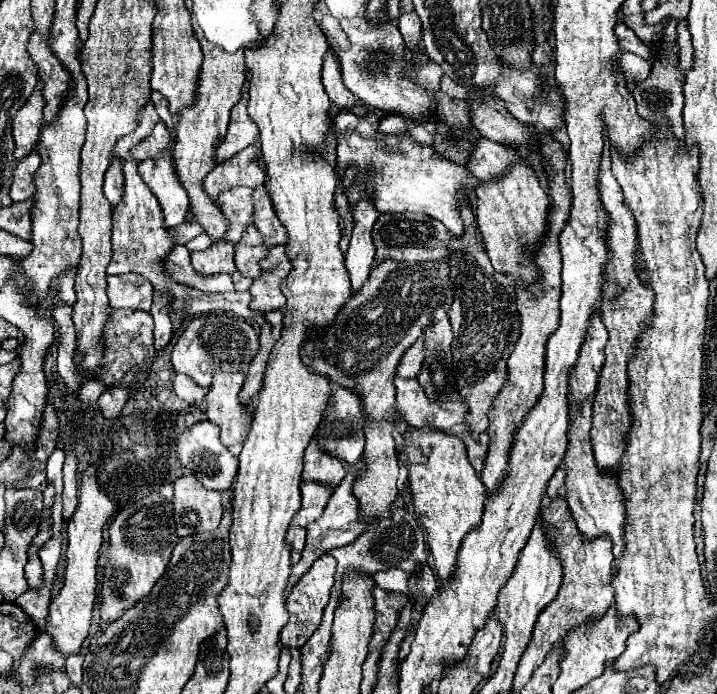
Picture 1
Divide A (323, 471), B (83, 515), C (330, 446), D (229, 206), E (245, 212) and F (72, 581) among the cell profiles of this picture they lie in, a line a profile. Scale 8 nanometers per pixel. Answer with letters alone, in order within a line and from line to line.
A
B F
C
D E

